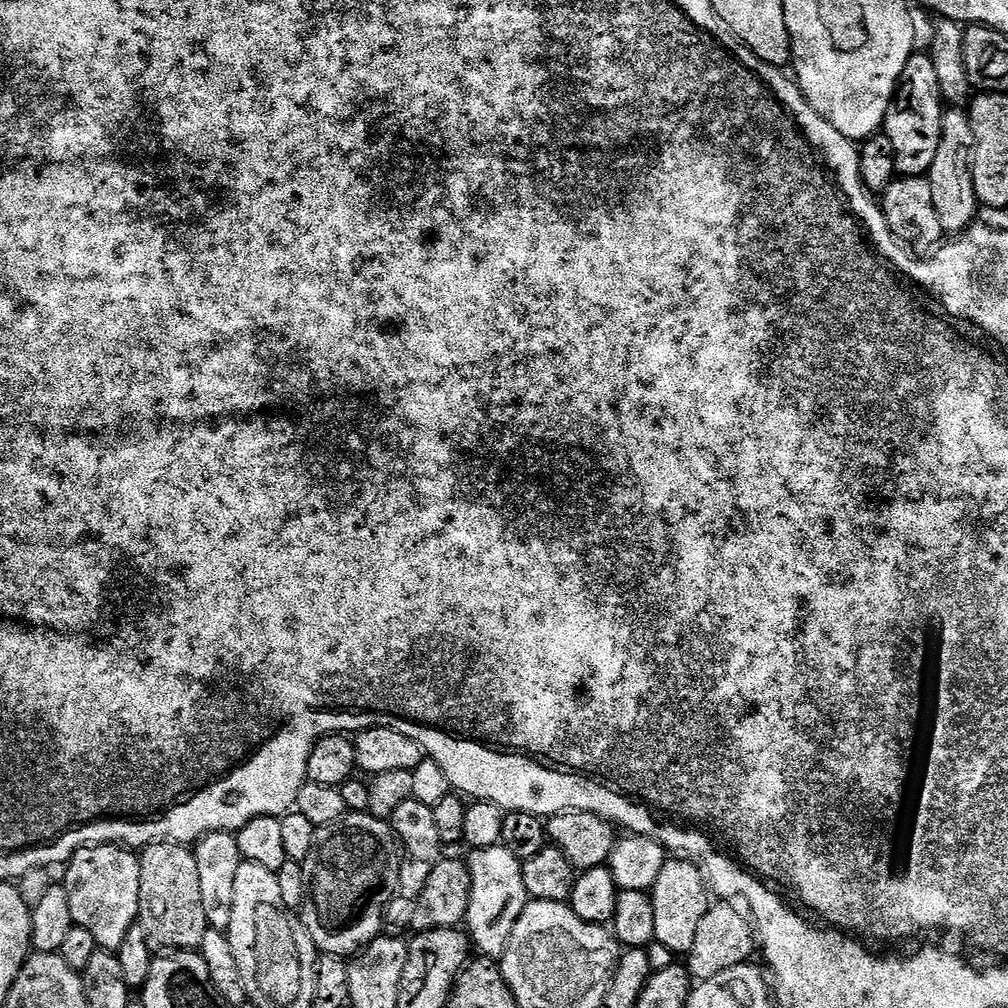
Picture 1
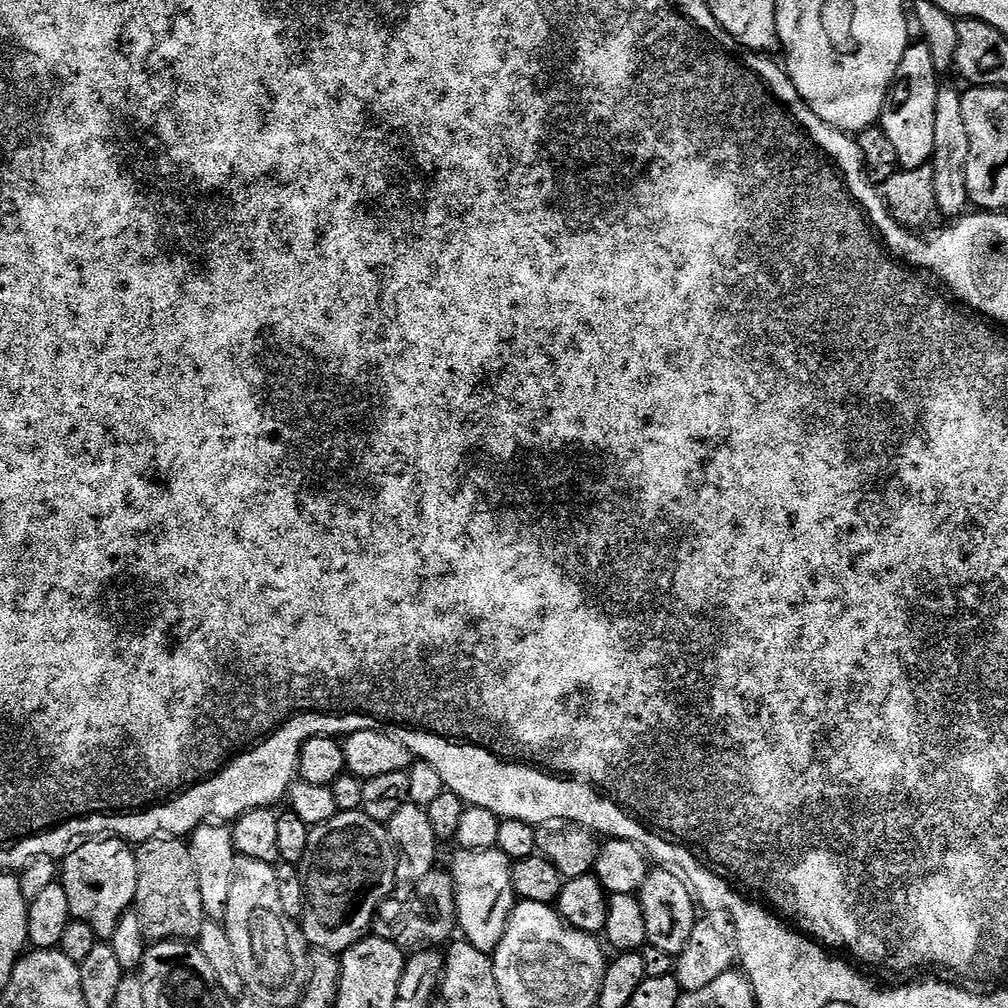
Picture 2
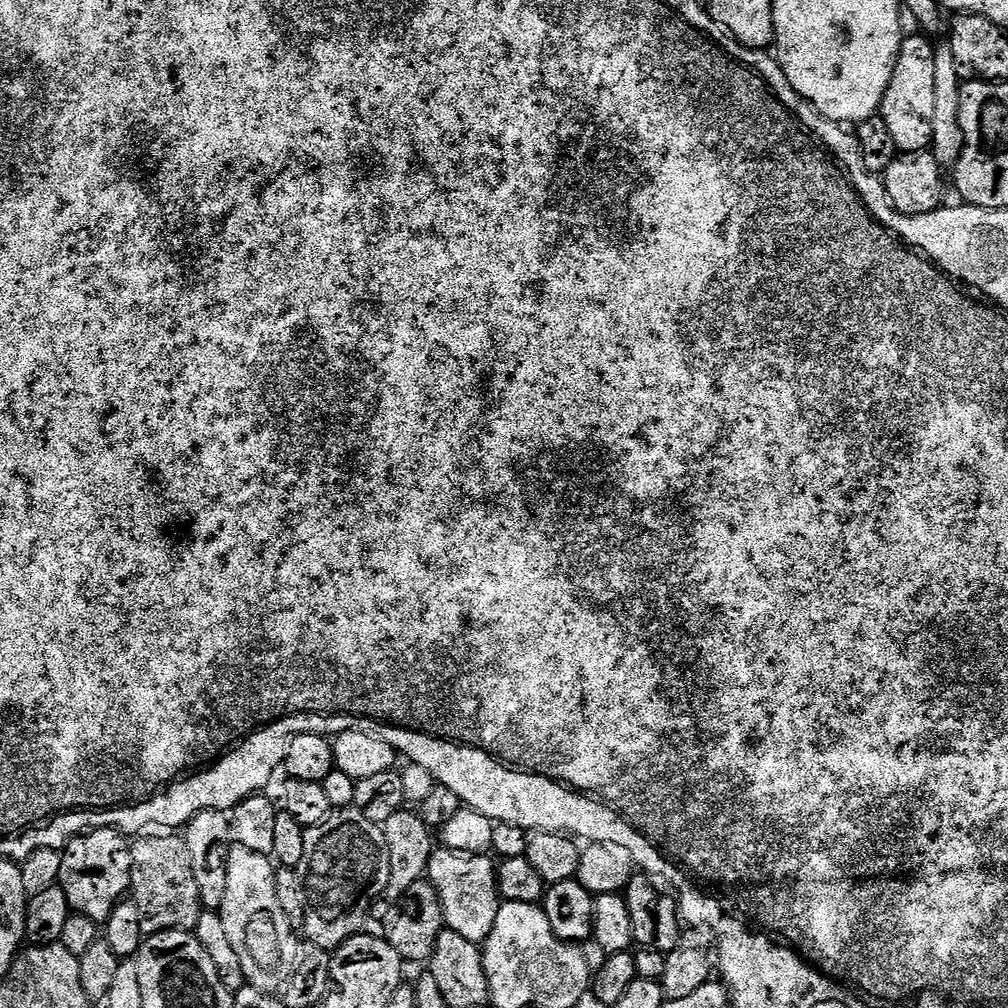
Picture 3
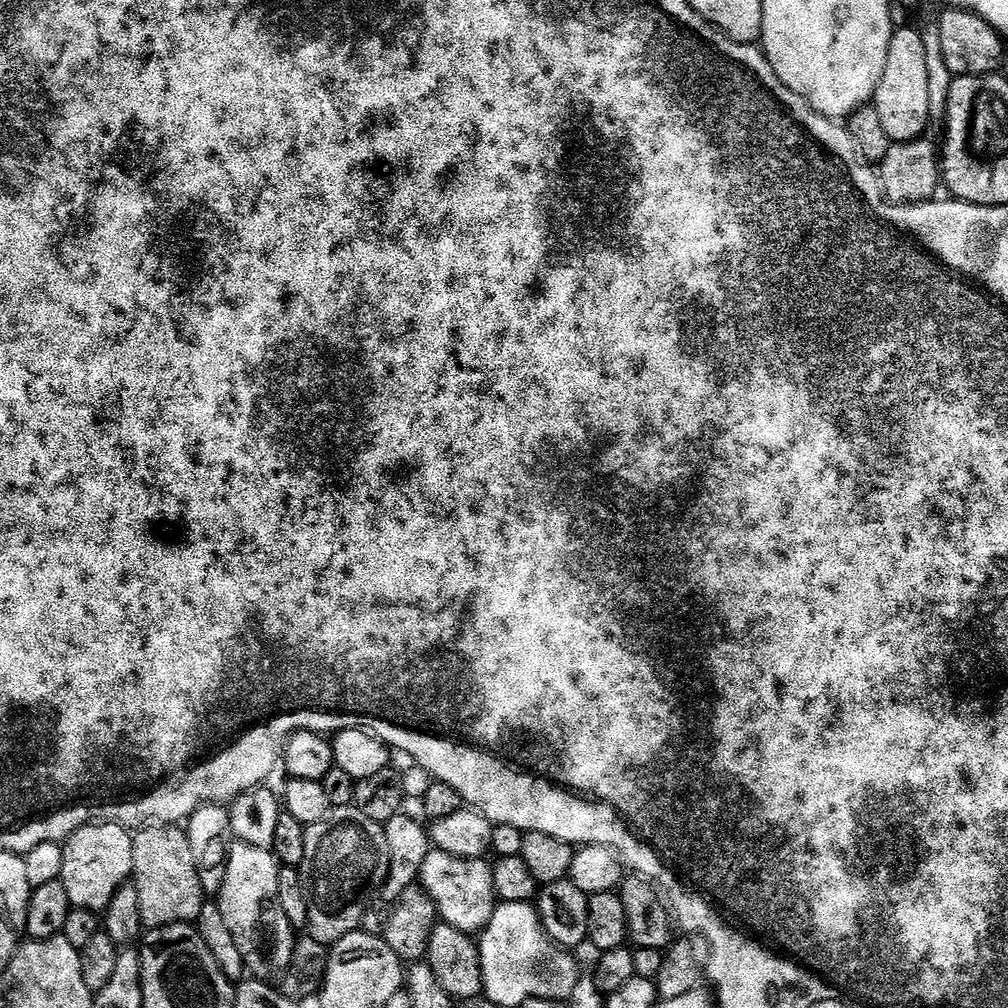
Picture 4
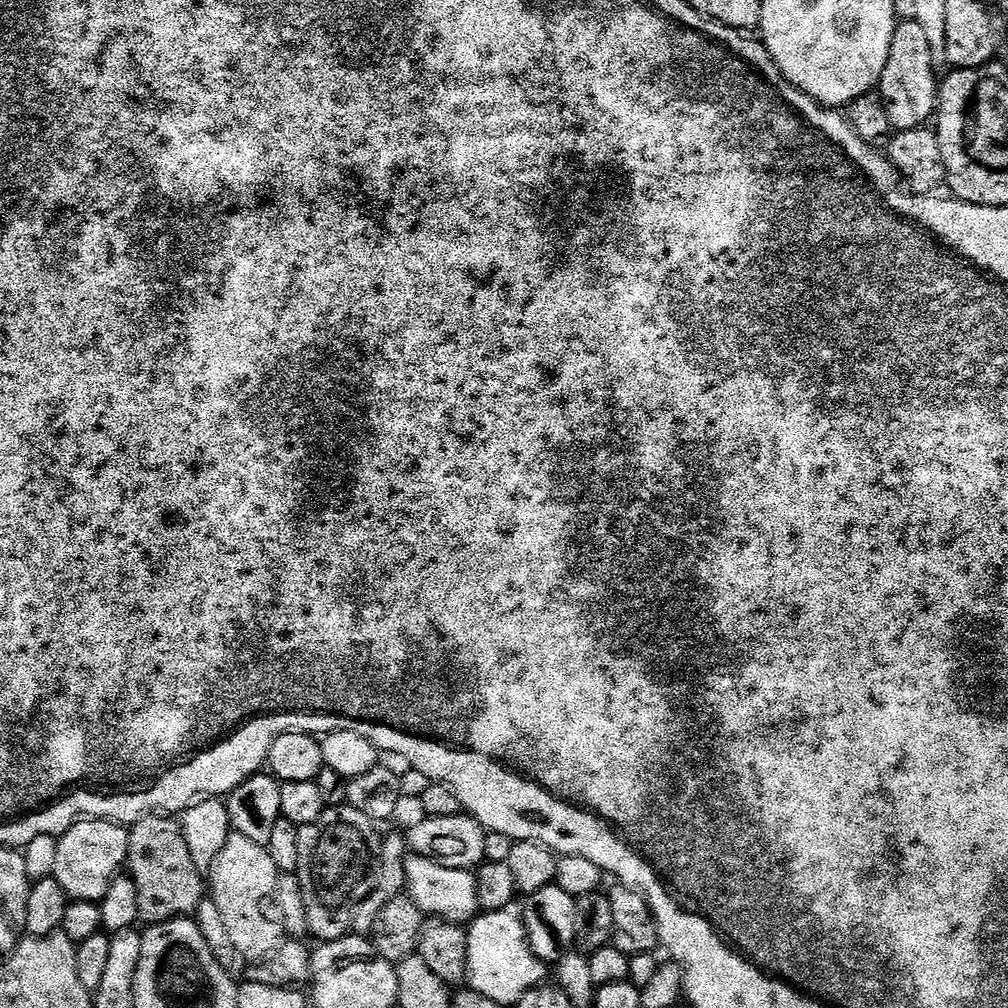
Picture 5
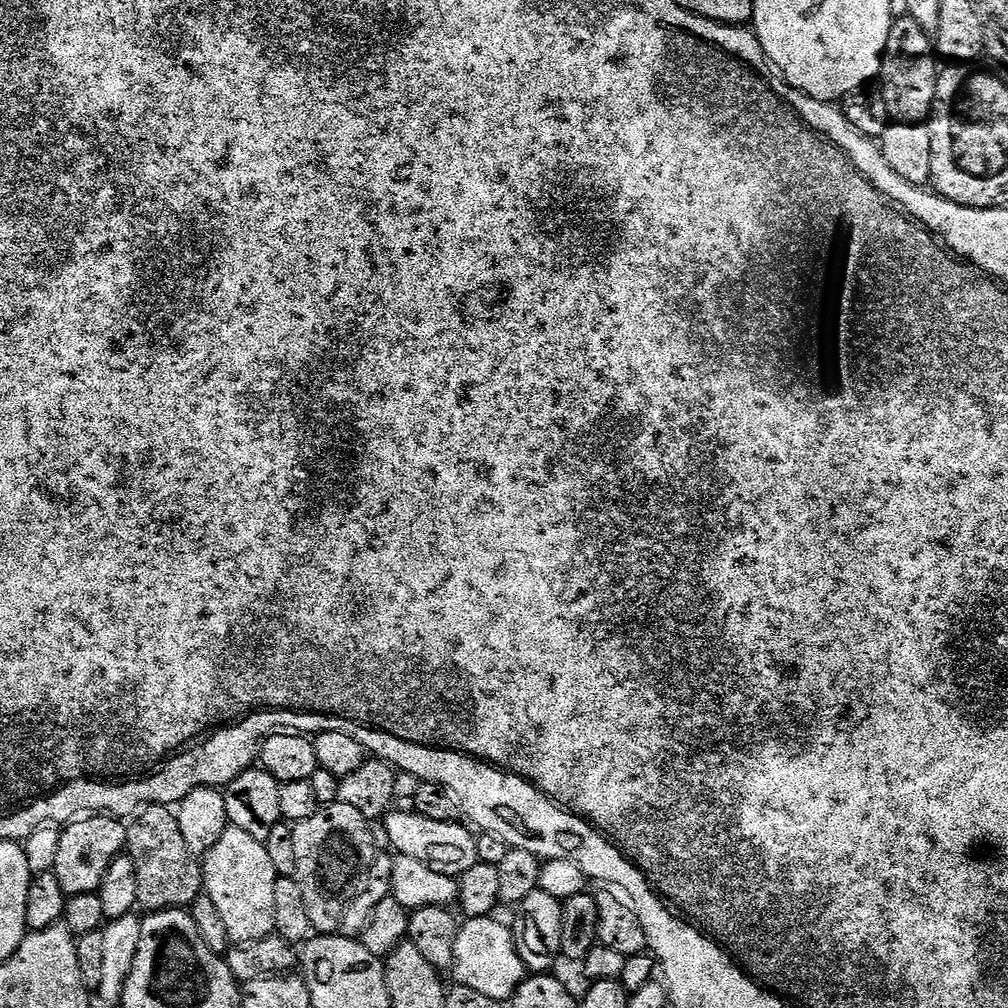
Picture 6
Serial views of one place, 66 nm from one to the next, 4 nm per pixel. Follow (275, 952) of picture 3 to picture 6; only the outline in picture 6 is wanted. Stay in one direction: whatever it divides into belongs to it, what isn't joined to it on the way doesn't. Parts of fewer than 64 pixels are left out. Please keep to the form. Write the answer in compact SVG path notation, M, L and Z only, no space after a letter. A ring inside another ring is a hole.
M230 826L224 831L222 838L218 838L218 842L203 856L202 875L204 877L203 891L210 898L210 902L218 906L218 915L222 917L222 922L228 931L228 939L233 945L258 942L275 933L274 886L278 877L274 865L270 863L270 854L266 854L263 840L246 834L246 830L238 830Z

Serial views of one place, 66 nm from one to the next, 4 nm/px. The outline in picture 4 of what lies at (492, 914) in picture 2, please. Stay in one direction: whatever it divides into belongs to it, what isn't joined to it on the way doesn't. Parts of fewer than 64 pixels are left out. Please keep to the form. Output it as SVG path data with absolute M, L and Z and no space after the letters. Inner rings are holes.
M429 851L426 862L422 862L419 883L436 907L439 919L463 932L479 933L496 910L492 864L487 859L454 860L442 852Z

